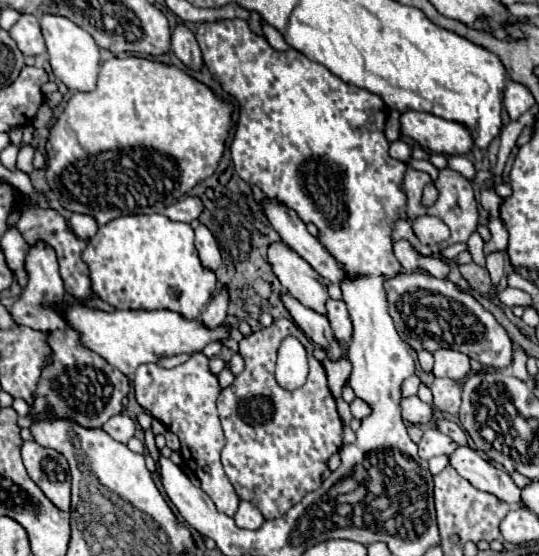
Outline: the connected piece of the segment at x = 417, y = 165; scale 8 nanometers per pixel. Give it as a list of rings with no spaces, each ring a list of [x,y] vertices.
[[[411,159],[411,161],[407,161],[407,167],[413,167],[413,169],[417,169],[417,171],[429,173],[433,182],[438,178],[439,170],[435,169],[429,161],[417,161],[417,159]]]

